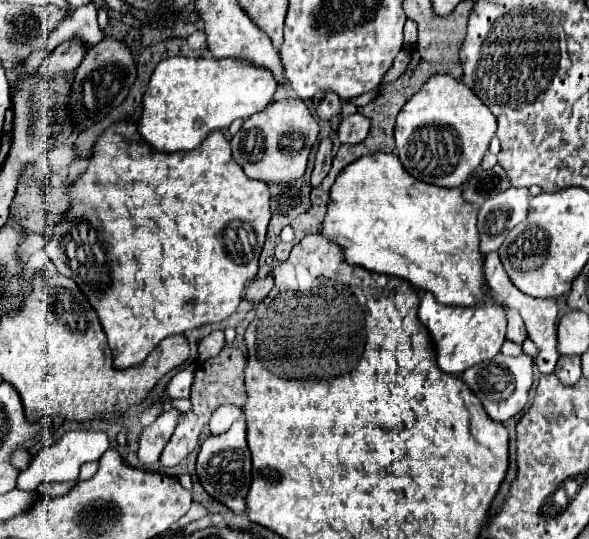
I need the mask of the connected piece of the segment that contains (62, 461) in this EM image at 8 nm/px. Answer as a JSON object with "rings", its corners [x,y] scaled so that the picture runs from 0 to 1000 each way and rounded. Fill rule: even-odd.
{"rings":[[[117,798],[104,809],[100,820],[71,831],[46,872],[32,876],[29,887],[29,905],[32,909],[63,909],[66,898],[73,894],[114,894],[114,891],[131,891],[134,887],[134,868],[141,857],[168,853],[171,842],[185,831],[185,813],[171,798]]]}

